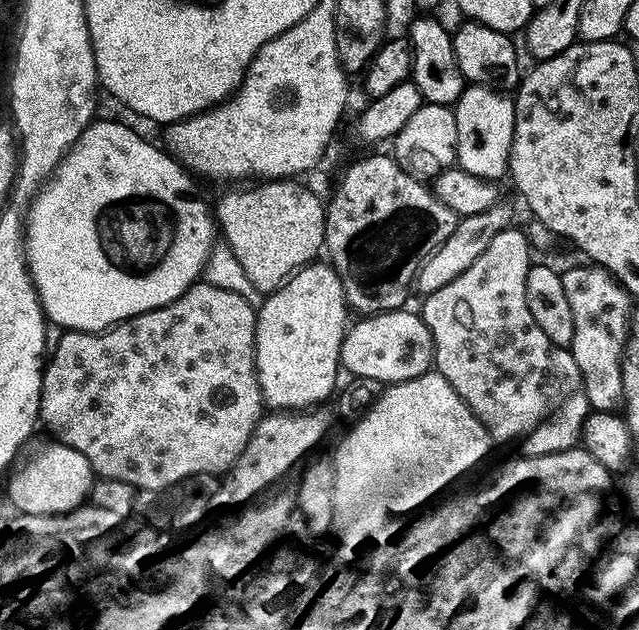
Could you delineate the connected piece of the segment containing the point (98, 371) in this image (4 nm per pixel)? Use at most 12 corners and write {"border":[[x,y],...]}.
{"border":[[199,279],[63,332],[41,424],[99,478],[225,474],[256,310]]}

